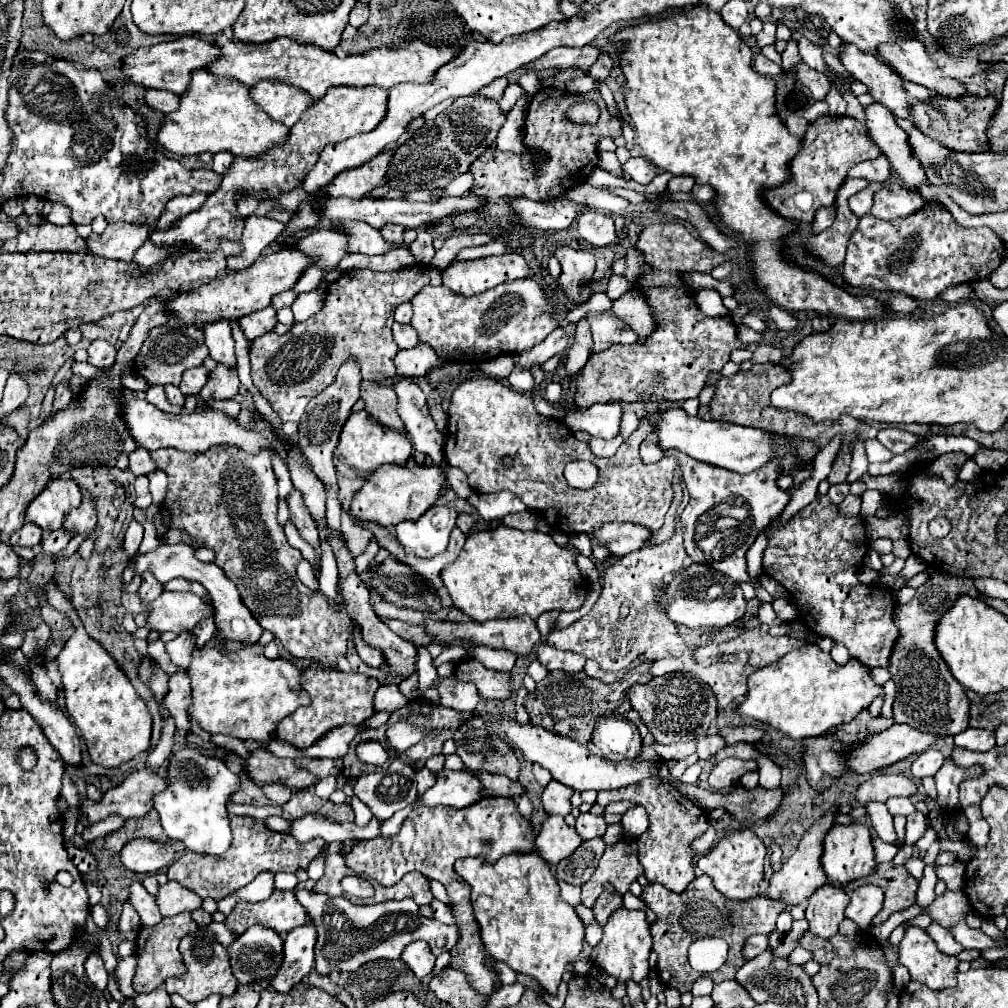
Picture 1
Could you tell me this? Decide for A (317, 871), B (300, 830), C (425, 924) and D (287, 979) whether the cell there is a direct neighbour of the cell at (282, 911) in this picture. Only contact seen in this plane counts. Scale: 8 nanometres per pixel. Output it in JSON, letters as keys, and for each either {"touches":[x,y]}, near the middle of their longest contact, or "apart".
{"A":"apart","B":"apart","C":{"touches":[302,905]},"D":{"touches":[295,928]}}

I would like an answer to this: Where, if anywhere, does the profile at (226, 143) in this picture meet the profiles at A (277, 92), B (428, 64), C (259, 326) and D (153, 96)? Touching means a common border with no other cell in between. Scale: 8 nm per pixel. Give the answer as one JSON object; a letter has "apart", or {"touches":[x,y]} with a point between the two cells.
{"A":{"touches":[265,112]},"B":{"touches":[228,77]},"C":"apart","D":{"touches":[177,108]}}

